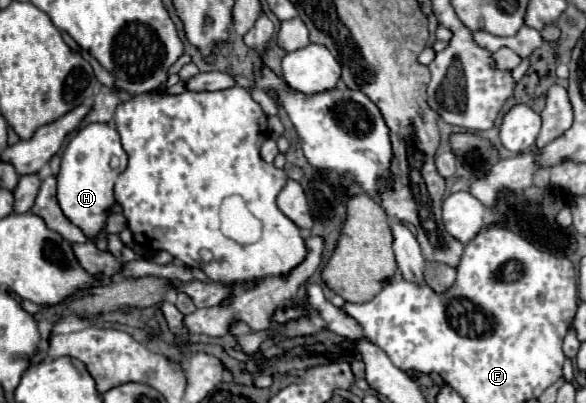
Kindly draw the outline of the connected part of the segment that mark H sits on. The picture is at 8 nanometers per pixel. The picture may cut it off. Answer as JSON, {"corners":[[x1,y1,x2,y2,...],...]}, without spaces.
{"corners":[[87,124,79,128,61,156,61,172,57,176,57,200,63,214,77,224,87,238,97,236,107,220,107,208,115,204,113,184,127,166,127,154,119,140,119,132,109,124]]}

